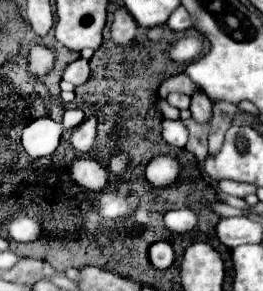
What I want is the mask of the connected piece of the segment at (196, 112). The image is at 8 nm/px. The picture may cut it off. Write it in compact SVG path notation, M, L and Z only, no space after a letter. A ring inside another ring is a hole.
M198 92L192 96L192 106L190 106L190 112L192 112L192 118L200 124L206 124L212 120L212 104L208 100L206 94Z

